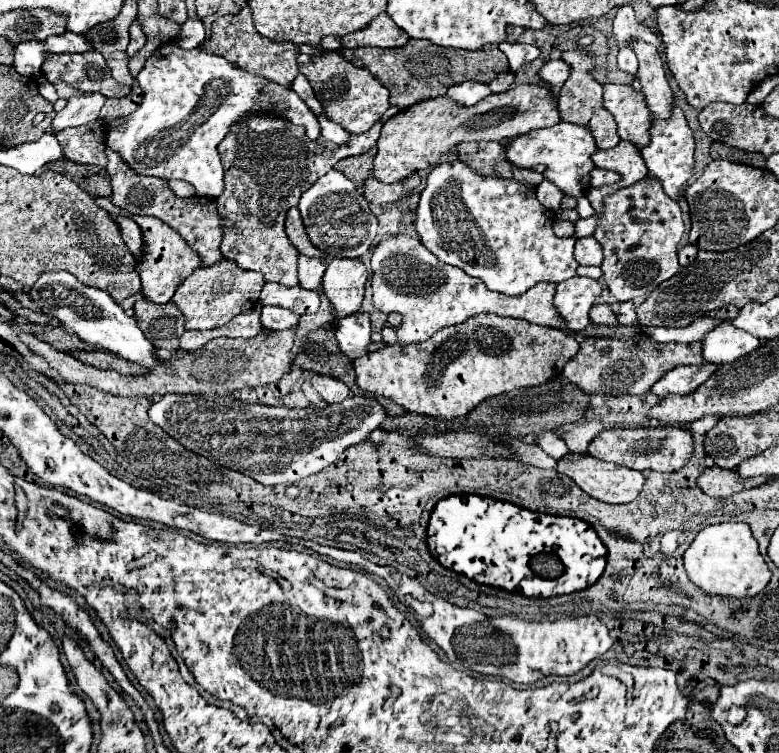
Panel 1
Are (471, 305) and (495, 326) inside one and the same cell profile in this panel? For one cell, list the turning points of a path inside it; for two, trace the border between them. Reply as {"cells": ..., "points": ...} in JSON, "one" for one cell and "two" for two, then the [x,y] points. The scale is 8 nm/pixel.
{"cells":"two","points":[[428,339],[446,327],[460,325],[460,323],[466,322],[468,319],[482,313],[521,319],[534,325],[550,327]]}

